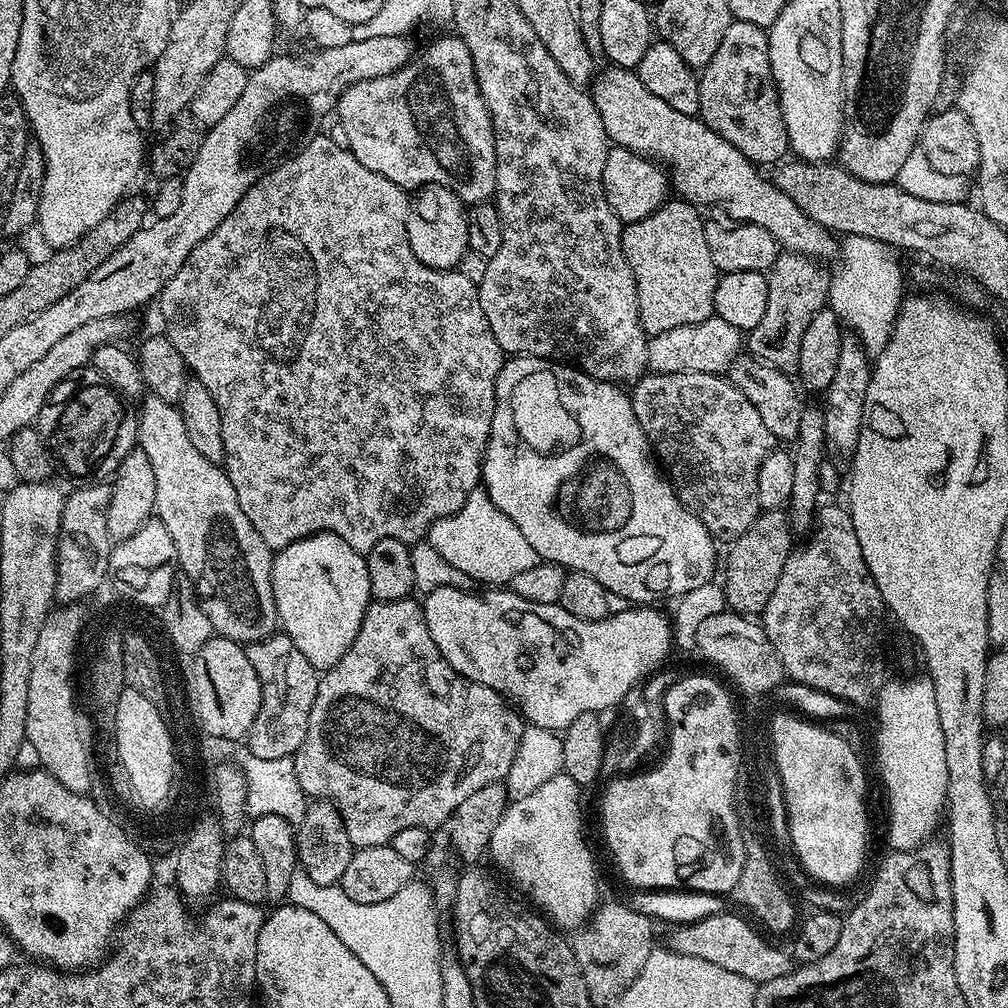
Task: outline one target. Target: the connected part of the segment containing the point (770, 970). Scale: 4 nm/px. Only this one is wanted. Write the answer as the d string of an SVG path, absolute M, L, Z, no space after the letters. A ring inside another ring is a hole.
M727 910L671 930L672 937L666 940L666 944L673 952L686 954L690 958L702 958L702 962L714 962L714 966L722 966L722 970L730 970L730 974L742 974L742 978L751 980L757 986L770 982L770 978L782 978L782 974L791 972L794 967L793 958L783 947L775 948L770 941L763 940L742 917L731 916Z

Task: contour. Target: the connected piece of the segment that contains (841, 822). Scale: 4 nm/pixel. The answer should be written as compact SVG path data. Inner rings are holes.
M799 715L771 717L770 730L776 735L775 755L776 768L780 773L781 786L784 791L784 805L788 812L788 824L790 838L793 842L793 850L803 868L813 881L819 882L824 886L836 886L834 884L848 884L864 868L864 855L868 852L868 808L864 805L864 768L860 765L857 749L851 748L838 734L832 732L831 727L821 726L808 718L801 718Z

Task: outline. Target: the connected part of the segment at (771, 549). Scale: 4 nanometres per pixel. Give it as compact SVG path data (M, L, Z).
M770 508L761 511L756 521L738 539L727 545L728 557L723 557L722 572L724 568L724 600L729 609L749 618L763 613L766 602L770 602L770 594L774 594L774 586L778 586L778 578L782 578L782 570L786 566L788 557L794 551L794 533L792 524L788 520L787 511L784 508Z

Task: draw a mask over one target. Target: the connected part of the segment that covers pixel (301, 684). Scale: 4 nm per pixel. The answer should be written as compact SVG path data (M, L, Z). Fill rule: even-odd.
M273 634L264 640L254 640L247 645L246 651L250 658L250 666L254 666L254 674L258 674L262 686L262 702L254 722L250 726L246 737L247 751L257 758L286 758L295 757L296 751L302 746L302 738L306 738L306 726L310 722L310 706L314 706L314 694L318 694L320 676L318 669L306 662L302 650L290 642L290 638L283 634Z

